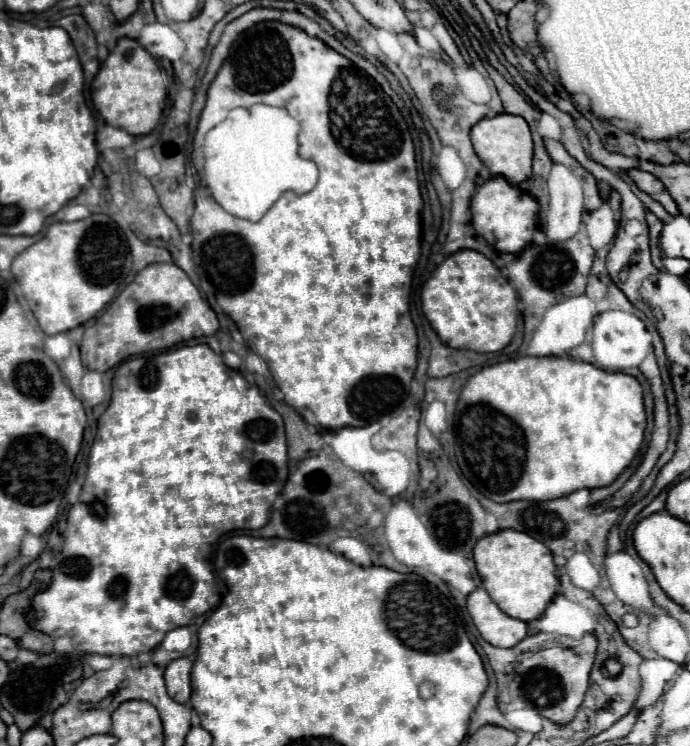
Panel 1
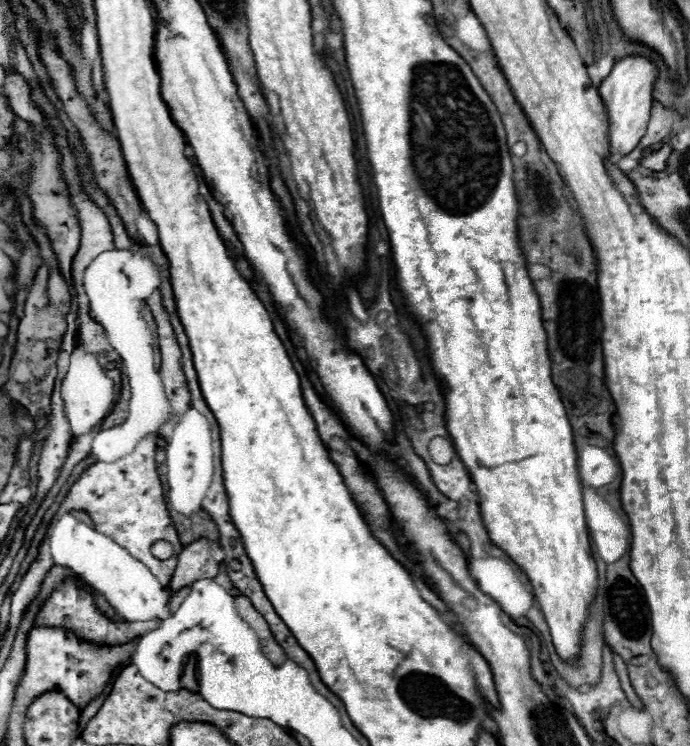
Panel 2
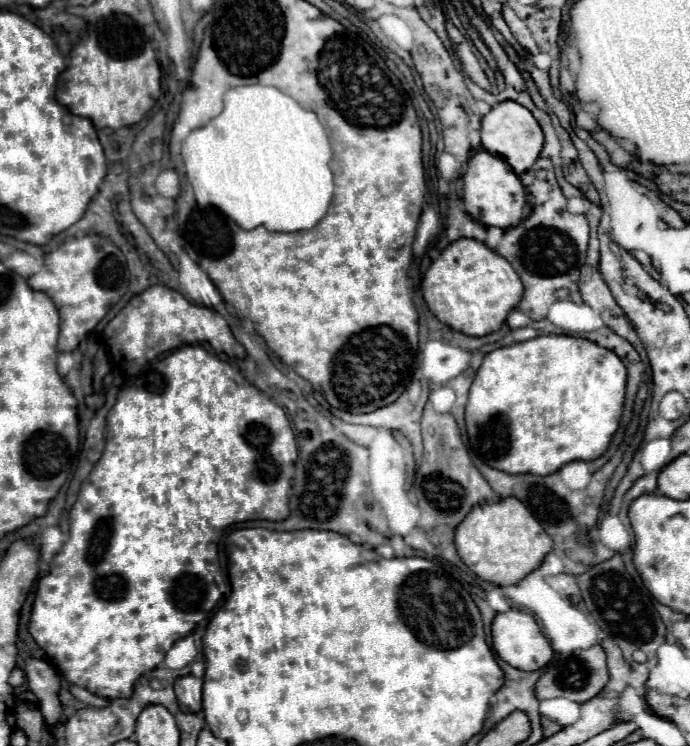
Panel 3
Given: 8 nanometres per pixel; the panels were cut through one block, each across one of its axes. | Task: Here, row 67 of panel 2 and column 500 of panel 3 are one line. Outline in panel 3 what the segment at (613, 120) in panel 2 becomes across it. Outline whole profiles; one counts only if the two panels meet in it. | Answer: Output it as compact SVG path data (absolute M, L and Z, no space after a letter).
M510 610L510 612L498 614L494 618L494 622L492 622L492 642L494 642L494 648L496 648L498 656L504 662L508 662L514 668L526 670L526 672L534 672L534 670L544 668L554 656L552 646L546 640L546 636L542 634L534 616L530 616L526 612L520 612L520 610Z

